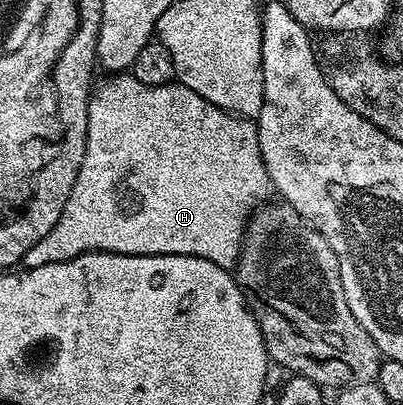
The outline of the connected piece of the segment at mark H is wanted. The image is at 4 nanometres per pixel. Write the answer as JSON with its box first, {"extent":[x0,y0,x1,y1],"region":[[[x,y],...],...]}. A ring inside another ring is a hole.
{"extent":[23,75,271,270],"region":[[[113,75],[105,86],[96,90],[89,103],[89,126],[87,127],[87,155],[83,159],[83,167],[79,167],[79,179],[75,179],[75,187],[67,199],[67,207],[63,207],[63,215],[59,215],[59,223],[31,251],[27,251],[23,262],[24,268],[34,269],[47,263],[63,263],[75,259],[84,253],[122,253],[136,257],[154,257],[160,253],[174,253],[188,257],[202,257],[219,267],[232,270],[241,253],[241,242],[245,240],[245,227],[255,210],[270,200],[271,186],[267,167],[259,151],[259,135],[256,124],[250,118],[236,116],[227,110],[220,109],[207,99],[201,98],[195,91],[174,83],[151,87],[139,83],[131,75]]]}

